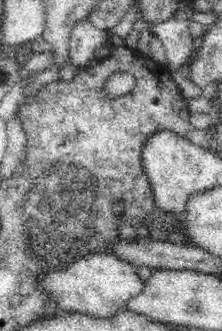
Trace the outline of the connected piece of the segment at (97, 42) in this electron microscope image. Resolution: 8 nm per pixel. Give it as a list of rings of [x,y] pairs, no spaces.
[[[78,20],[70,30],[68,40],[68,67],[73,70],[87,66],[97,50],[105,45],[108,31],[97,28],[88,20]]]

